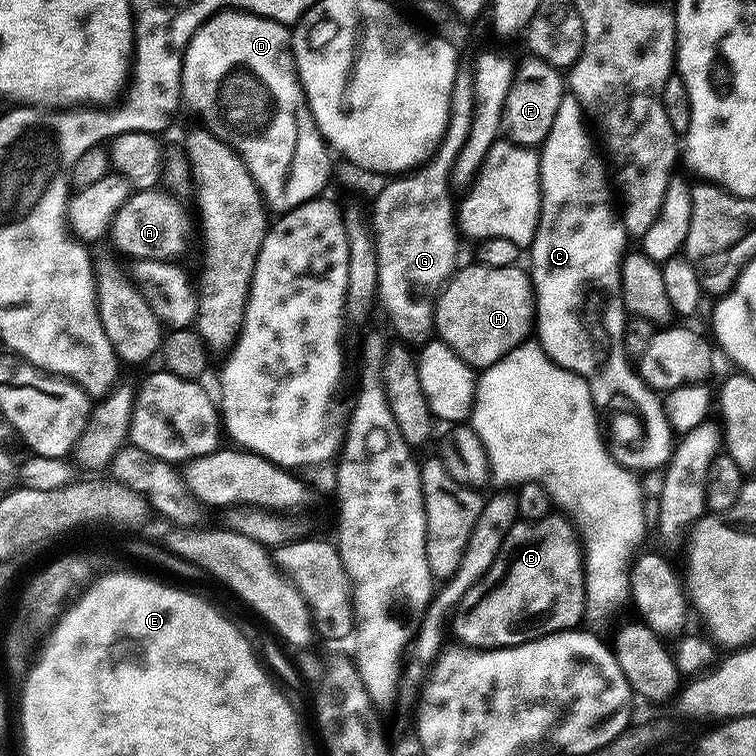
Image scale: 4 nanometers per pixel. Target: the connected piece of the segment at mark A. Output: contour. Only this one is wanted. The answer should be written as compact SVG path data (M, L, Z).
M136 190L112 216L110 237L117 248L136 260L176 262L188 248L188 216L168 192Z

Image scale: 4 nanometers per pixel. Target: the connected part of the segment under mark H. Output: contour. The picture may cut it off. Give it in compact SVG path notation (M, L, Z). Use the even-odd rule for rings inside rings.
M475 262L469 264L469 268L461 267L435 297L434 332L473 370L483 370L529 339L536 302L532 277L520 266L487 268Z

